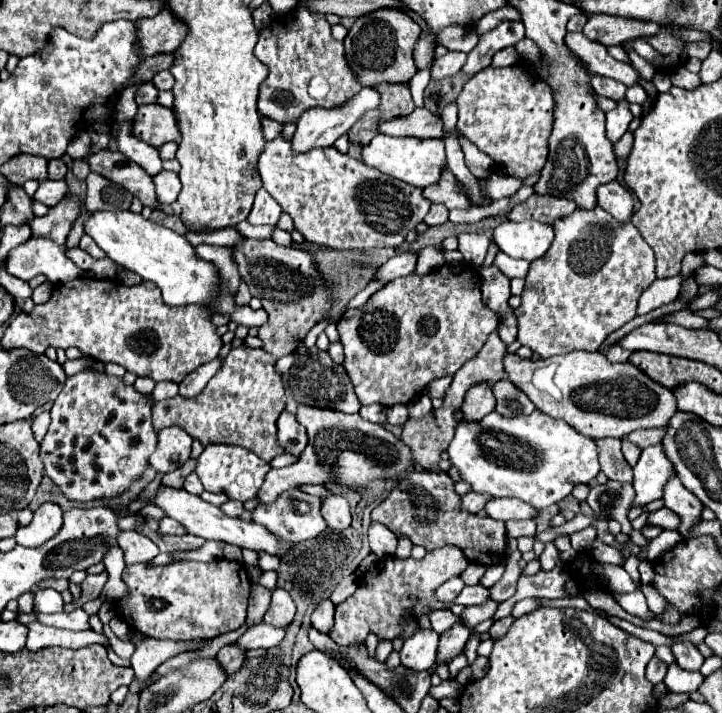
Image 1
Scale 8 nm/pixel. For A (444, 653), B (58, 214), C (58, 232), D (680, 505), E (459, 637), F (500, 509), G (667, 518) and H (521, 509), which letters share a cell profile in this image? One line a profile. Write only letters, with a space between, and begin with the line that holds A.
A E
B C
D
F H
G

